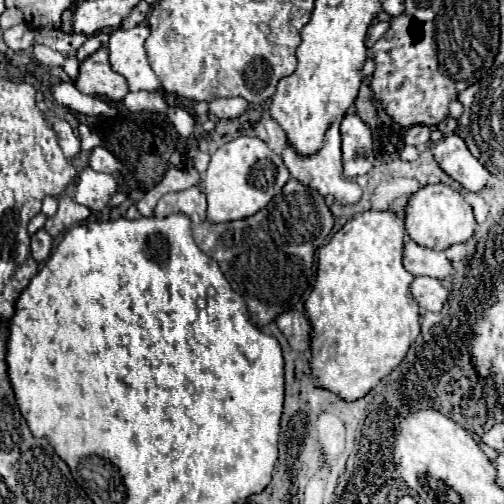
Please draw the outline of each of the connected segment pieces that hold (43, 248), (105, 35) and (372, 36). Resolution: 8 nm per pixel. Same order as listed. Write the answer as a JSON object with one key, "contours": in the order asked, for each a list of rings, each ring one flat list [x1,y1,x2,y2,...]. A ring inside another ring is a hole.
{"contours":[[[38,230,38,232,32,236,30,250,32,250,32,256,34,256,36,262,44,262,44,260,50,256,50,250,52,250,52,238,48,236,46,230]],[[102,30,102,32,92,34,92,36,82,44,82,48,78,50,78,60,82,62,82,60,88,58,90,54,94,54,98,48,106,46,106,44,108,44,108,38,110,38,110,32,108,32,108,30]],[[390,21,378,22,377,24,370,26,365,38,366,47,372,47,374,45,374,42,376,42,376,40,382,37,382,34,384,34,384,32,386,32,389,27]]]}

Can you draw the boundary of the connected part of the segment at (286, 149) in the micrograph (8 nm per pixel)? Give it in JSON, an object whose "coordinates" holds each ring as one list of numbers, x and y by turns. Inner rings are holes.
{"coordinates":[[334,122,334,124,328,128,328,132,326,132,326,136,324,136,324,146,322,146,318,152,304,156,304,154,296,152,290,144,284,144,284,146,282,146,282,160,284,160,284,164,288,166,292,178,296,178,298,182,302,182,302,184,318,190,322,196,328,196,328,194,330,194,330,196,334,196,334,200,340,202,340,204,354,204,354,202,358,202,360,196,362,196,360,186,354,184,354,182,348,184,346,178,342,176,340,124,338,124,338,122]]}

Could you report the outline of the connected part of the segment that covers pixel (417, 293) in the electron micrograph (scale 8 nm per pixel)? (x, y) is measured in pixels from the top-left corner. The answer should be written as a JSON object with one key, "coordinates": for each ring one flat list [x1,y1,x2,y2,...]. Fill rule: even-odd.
{"coordinates":[[428,276,414,278,410,292,418,300,422,310,440,312,452,292,452,280,436,280]]}

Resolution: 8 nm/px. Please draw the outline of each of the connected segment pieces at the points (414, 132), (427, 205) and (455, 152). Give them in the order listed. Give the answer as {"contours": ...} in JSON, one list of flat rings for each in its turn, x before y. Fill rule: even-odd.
{"contours":[[[412,126,408,132,406,132,406,138,404,138,404,142,408,144,408,146,426,146,428,144,428,140,430,140,430,130,428,130,428,126]],[[428,184,410,196,406,208,406,232,408,236,426,248,446,250,452,244,466,242,472,238,476,228,476,220,472,214,472,206,464,200,464,196,452,190,446,184]],[[456,134,444,136,432,146,432,154,438,166,468,192,480,192,486,188,490,172,468,152,464,140]]]}

